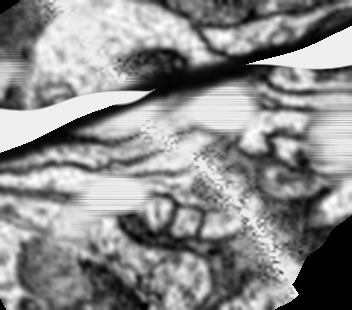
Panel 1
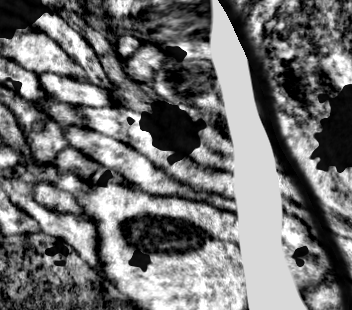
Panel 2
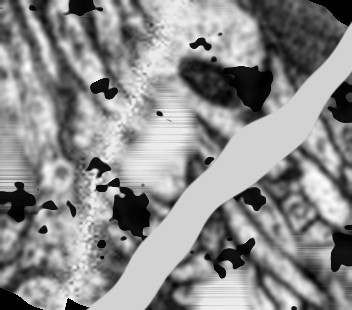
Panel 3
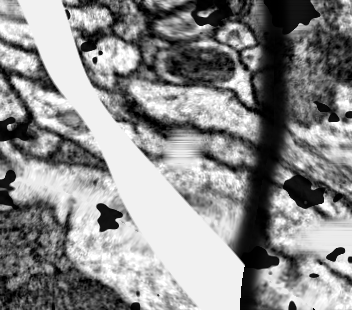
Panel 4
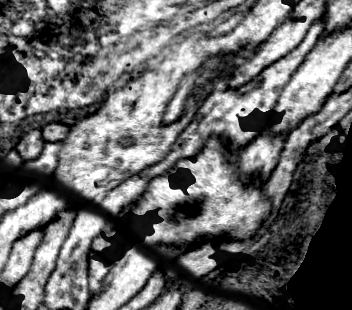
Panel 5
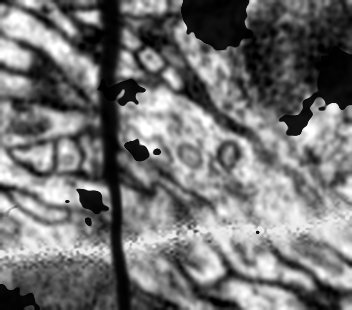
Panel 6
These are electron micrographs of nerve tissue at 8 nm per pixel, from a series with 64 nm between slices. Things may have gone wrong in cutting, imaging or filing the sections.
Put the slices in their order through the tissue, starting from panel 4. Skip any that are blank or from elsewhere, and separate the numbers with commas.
4, 1, 2, 3, 5, 6

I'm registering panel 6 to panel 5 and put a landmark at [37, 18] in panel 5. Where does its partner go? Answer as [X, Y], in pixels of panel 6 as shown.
[268, 23]

